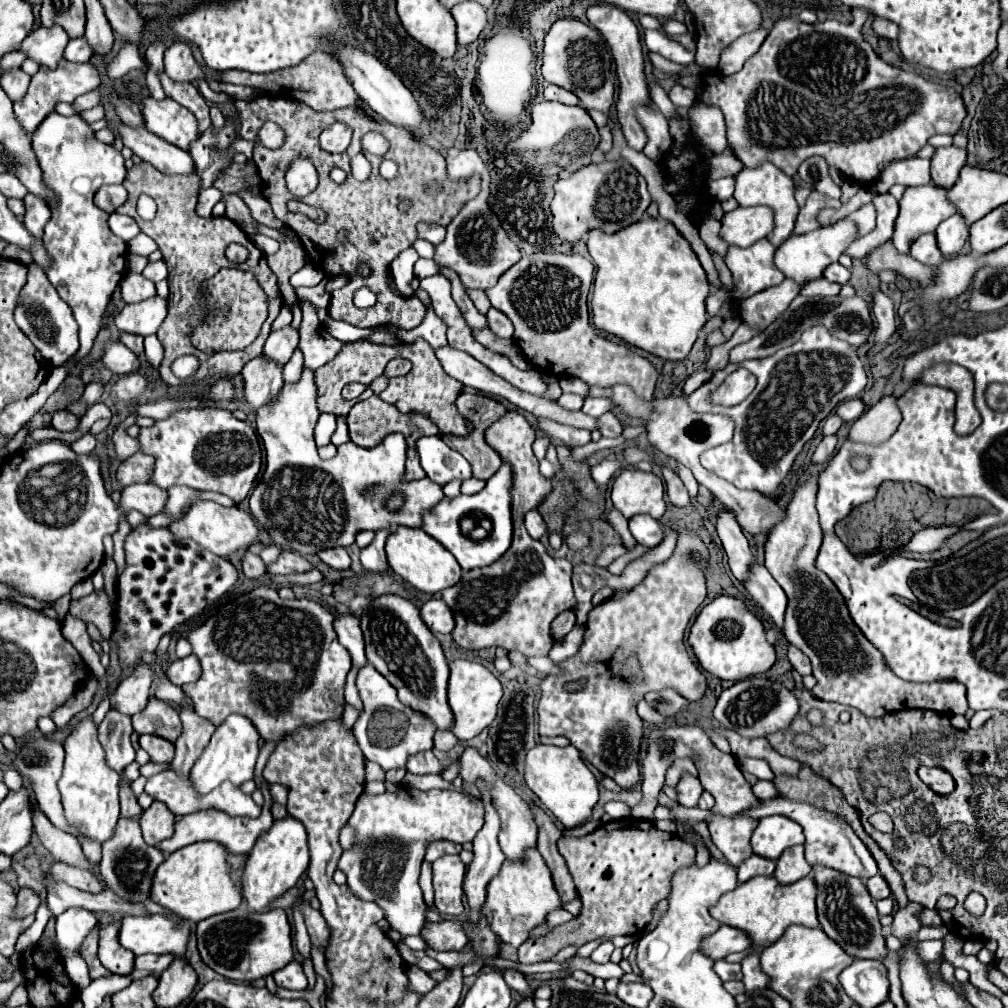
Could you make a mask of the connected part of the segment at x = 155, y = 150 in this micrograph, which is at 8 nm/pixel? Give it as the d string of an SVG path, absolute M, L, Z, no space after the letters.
M120 124L120 136L124 138L124 146L128 146L138 158L150 162L156 170L176 176L176 174L192 174L196 166L192 164L192 156L166 140L156 138L146 128L128 128Z

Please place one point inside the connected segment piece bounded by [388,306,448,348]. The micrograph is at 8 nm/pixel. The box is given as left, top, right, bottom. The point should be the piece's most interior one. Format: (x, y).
(433, 330)

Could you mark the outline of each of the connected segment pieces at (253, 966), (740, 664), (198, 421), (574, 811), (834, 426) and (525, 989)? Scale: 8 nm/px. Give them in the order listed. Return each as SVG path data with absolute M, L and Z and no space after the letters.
M244 908L210 916L196 926L198 952L214 972L238 982L266 978L292 962L292 930L286 912L248 912Z
M716 596L710 604L700 610L696 622L692 624L688 642L706 672L730 682L764 674L776 662L774 646L766 640L762 622L746 608L740 598L732 596Z
M180 410L152 428L138 434L140 450L156 458L152 484L168 490L174 484L188 484L196 490L220 490L234 502L242 502L254 488L262 468L262 452L258 436L250 422L236 420L228 410Z
M536 744L526 756L526 784L542 800L542 804L566 826L574 828L590 820L594 806L600 800L596 776L582 762L580 752L574 746L544 746Z
M830 414L828 418L826 418L826 422L824 422L824 436L826 434L836 434L838 430L840 430L840 426L842 426L842 418L838 416L838 414Z
M506 968L506 970L504 970L504 978L506 978L508 986L512 986L514 990L518 990L524 998L532 998L530 984L528 984L528 980L524 978L522 972L518 972L516 968Z

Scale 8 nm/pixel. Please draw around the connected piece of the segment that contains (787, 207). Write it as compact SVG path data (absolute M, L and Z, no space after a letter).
M762 164L758 168L744 168L736 176L736 192L734 198L738 206L768 206L774 212L774 230L766 236L768 242L780 246L794 230L794 222L798 216L798 204L794 200L794 180L790 176L784 176L774 164Z

